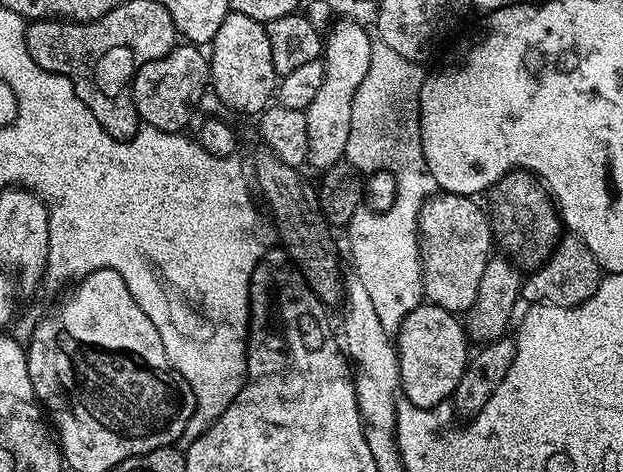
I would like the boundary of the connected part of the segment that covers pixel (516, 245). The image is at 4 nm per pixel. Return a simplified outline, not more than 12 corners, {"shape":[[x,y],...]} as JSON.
{"shape":[[524,170],[501,181],[496,239],[536,270],[563,225],[550,193]]}

